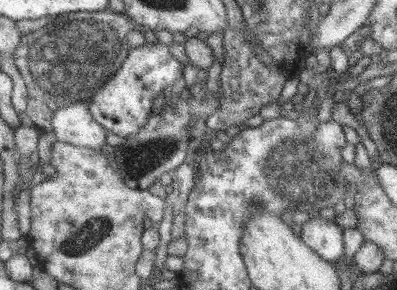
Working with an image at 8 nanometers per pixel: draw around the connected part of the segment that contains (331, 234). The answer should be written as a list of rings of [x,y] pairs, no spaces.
[[[319,216],[308,219],[301,227],[300,240],[321,259],[333,264],[343,255],[343,229],[336,222]]]

